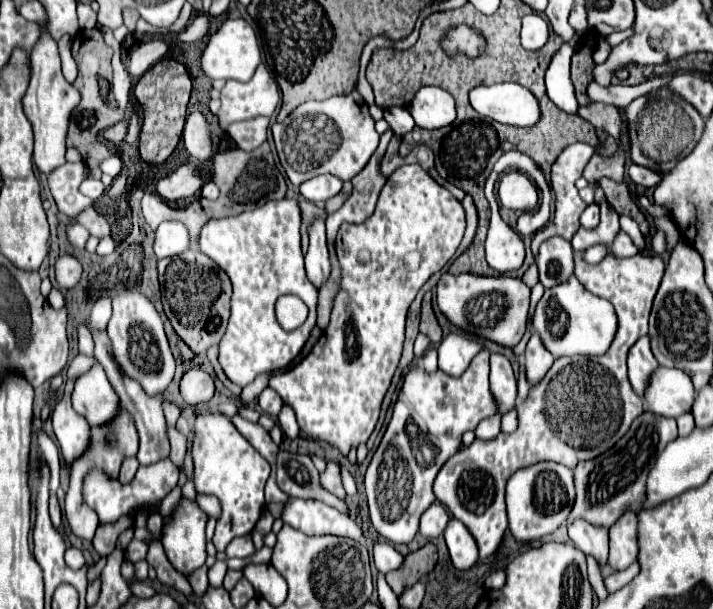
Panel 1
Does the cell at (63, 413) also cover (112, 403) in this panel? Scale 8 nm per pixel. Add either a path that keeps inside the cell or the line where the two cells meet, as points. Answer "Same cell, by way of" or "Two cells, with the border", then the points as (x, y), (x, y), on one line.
Two cells, with the border (77, 378), (71, 393), (73, 409), (82, 414), (91, 427)

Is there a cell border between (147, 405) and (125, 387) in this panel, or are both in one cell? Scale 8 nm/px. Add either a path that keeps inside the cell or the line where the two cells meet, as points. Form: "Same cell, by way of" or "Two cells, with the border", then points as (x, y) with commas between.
Same cell, by way of (135, 397)

